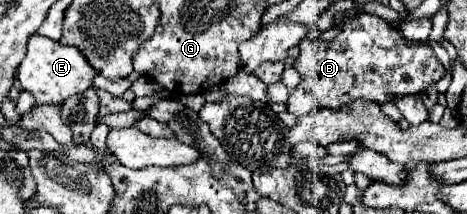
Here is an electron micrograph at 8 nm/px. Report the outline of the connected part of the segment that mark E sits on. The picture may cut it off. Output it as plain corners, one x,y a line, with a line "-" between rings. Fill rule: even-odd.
41,35
29,37
27,43
27,53
25,59
19,65
17,71
17,81
21,89
31,91
33,97
43,105
43,103
53,103
61,105
67,97
71,95
81,95
87,87
91,87
91,79
95,75
95,69
89,65
85,55
75,49
75,47
65,47
57,41
51,41

